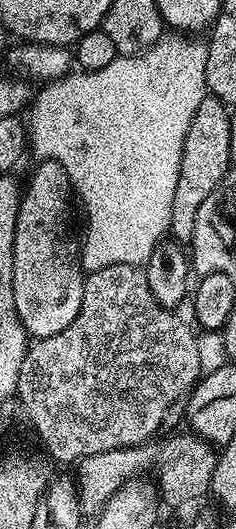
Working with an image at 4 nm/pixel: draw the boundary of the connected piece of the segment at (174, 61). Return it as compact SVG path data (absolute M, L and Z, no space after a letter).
M165 33L155 45L151 45L138 55L118 55L111 65L103 65L98 71L82 71L68 73L59 79L46 82L45 87L33 96L31 110L27 115L27 127L31 132L31 151L37 154L38 160L54 159L67 169L67 176L72 183L76 198L81 198L89 206L89 228L83 236L83 264L86 272L107 269L107 265L131 265L141 267L151 257L155 245L166 238L171 221L171 201L175 201L175 185L183 157L183 141L187 141L187 129L191 126L191 117L195 117L195 109L199 109L199 101L207 94L207 53L208 46L204 42L192 43L192 38L181 33Z

